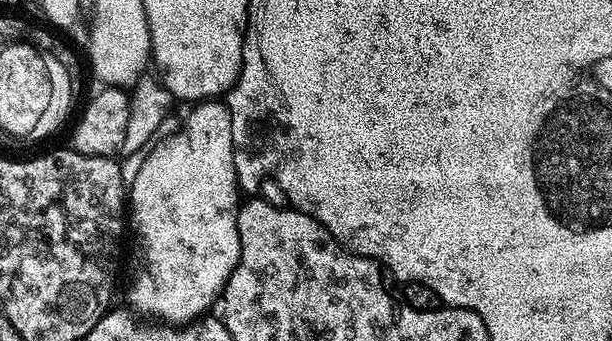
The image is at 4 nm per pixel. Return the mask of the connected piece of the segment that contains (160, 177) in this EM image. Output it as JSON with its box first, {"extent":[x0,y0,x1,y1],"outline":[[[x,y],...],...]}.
{"extent":[127,101,241,325],"outline":[[[201,101],[197,107],[185,119],[185,124],[178,129],[174,135],[166,137],[162,143],[154,142],[148,148],[145,160],[141,163],[141,168],[131,175],[131,186],[127,191],[127,211],[131,216],[131,227],[137,230],[137,239],[141,242],[141,272],[133,279],[133,284],[129,287],[129,303],[138,316],[150,315],[150,320],[160,321],[165,325],[188,325],[204,316],[205,311],[213,302],[218,302],[219,296],[224,292],[225,282],[231,277],[231,273],[237,268],[237,262],[241,256],[241,246],[239,245],[239,225],[237,224],[237,208],[239,206],[239,188],[237,185],[237,174],[235,173],[235,153],[231,137],[231,113],[228,106],[221,101]]]}

